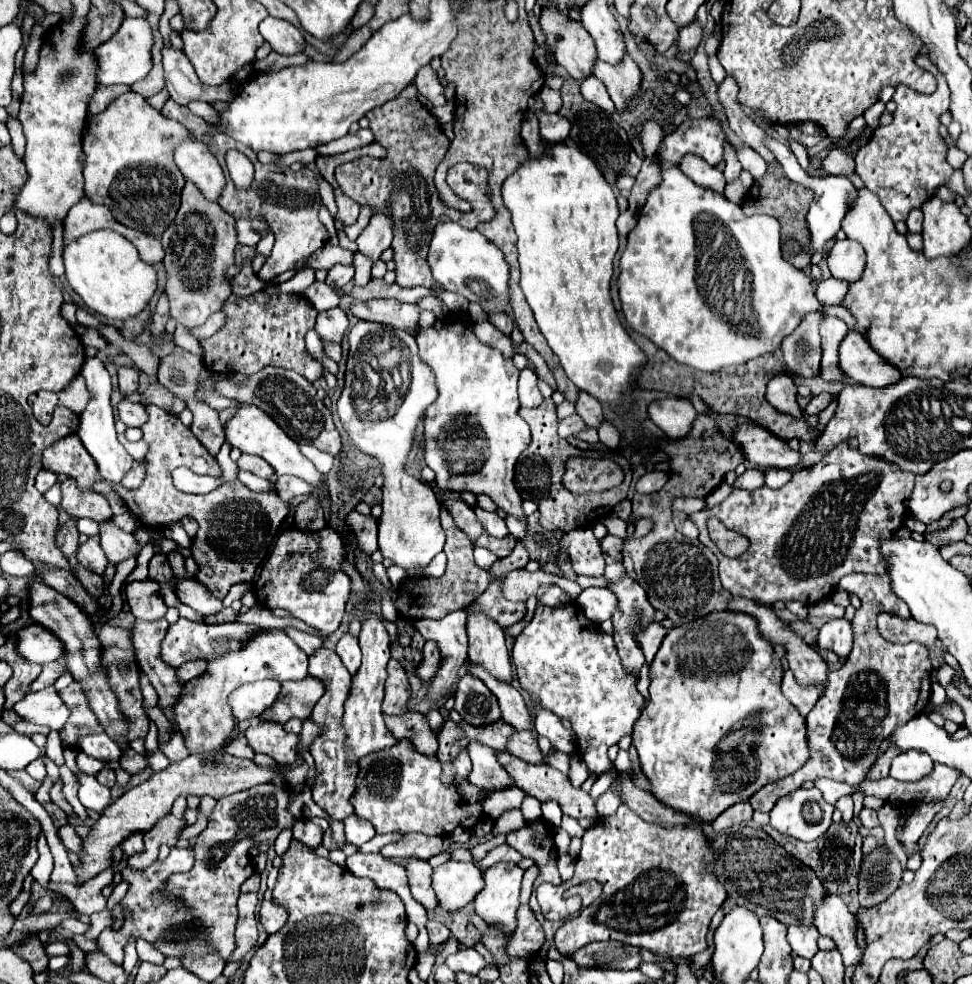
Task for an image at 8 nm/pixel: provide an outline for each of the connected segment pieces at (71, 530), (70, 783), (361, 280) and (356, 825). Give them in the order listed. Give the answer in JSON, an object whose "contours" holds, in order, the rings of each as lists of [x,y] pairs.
{"contours":[[[[69,517],[69,521],[59,529],[57,543],[59,543],[59,549],[63,551],[63,555],[65,555],[65,557],[69,557],[69,555],[77,553],[77,547],[79,547],[77,517]]],[[[61,765],[59,769],[61,769],[61,777],[63,777],[63,781],[65,781],[63,793],[65,793],[67,801],[73,805],[75,813],[85,821],[85,819],[87,819],[87,813],[85,813],[85,807],[81,805],[81,801],[79,801],[79,797],[77,797],[77,787],[79,787],[79,783],[77,783],[77,779],[73,777],[73,773],[71,773],[65,765]]],[[[355,253],[353,267],[355,267],[353,283],[355,283],[355,285],[365,285],[365,283],[371,279],[371,259],[367,259],[367,257]]],[[[355,815],[345,819],[345,839],[347,839],[347,843],[361,847],[369,839],[373,839],[373,835],[375,835],[375,827],[371,827],[371,823],[367,823],[367,821],[363,821]]]]}

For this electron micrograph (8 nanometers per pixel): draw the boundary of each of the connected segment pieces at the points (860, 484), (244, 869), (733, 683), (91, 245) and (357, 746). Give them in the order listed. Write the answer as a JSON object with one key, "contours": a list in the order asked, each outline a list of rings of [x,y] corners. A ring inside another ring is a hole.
{"contours":[[[[843,441],[817,465],[795,471],[793,479],[787,485],[779,489],[759,487],[755,491],[733,489],[723,503],[693,513],[691,519],[699,525],[699,541],[717,555],[719,577],[727,591],[747,599],[759,599],[765,605],[791,599],[797,599],[805,605],[813,605],[821,599],[827,599],[835,591],[843,575],[849,575],[853,571],[881,575],[887,571],[889,565],[883,559],[879,547],[883,539],[897,539],[895,531],[903,525],[907,503],[915,485],[913,481],[915,475],[911,471],[893,469],[885,459],[863,455],[857,449],[851,449],[847,441]],[[713,515],[719,517],[729,529],[745,535],[751,541],[749,549],[741,557],[729,559],[721,555],[717,545],[709,539],[707,519]]],[[[263,783],[257,787],[251,787],[247,791],[239,791],[233,795],[227,795],[223,799],[217,801],[213,815],[209,819],[207,829],[197,837],[195,843],[195,865],[189,873],[181,873],[181,875],[171,875],[169,883],[167,883],[167,891],[173,895],[183,897],[191,909],[193,915],[199,919],[199,931],[209,933],[209,941],[213,943],[213,947],[219,951],[219,955],[223,955],[223,959],[227,961],[231,951],[235,949],[235,923],[237,923],[237,897],[239,897],[239,887],[241,883],[253,875],[251,869],[251,859],[249,859],[249,849],[257,847],[261,843],[275,843],[277,835],[283,829],[293,829],[295,825],[295,817],[289,813],[289,803],[291,803],[291,793],[287,791],[279,791],[277,785],[273,783]]],[[[713,611],[707,617],[695,619],[693,625],[683,625],[683,627],[671,629],[667,633],[667,637],[663,639],[663,645],[657,651],[657,655],[655,655],[651,667],[649,667],[649,677],[651,677],[649,701],[647,701],[645,709],[641,711],[641,717],[635,723],[633,745],[639,751],[641,769],[643,769],[643,775],[651,781],[653,795],[657,795],[657,799],[661,799],[665,805],[669,805],[673,809],[679,809],[683,813],[689,813],[689,815],[697,817],[701,823],[711,823],[725,809],[729,809],[731,805],[747,801],[763,785],[779,781],[779,779],[795,773],[807,761],[809,751],[807,751],[807,725],[805,725],[805,719],[799,715],[799,711],[781,693],[783,665],[781,665],[779,659],[775,659],[773,643],[761,635],[753,615],[747,615],[747,613],[741,613],[741,611]]],[[[111,229],[93,231],[69,243],[63,251],[63,259],[65,275],[73,291],[91,311],[109,321],[125,321],[141,313],[157,289],[157,273],[153,265],[139,257],[131,241]]],[[[363,611],[363,621],[361,621],[361,635],[359,635],[359,645],[363,651],[363,663],[359,671],[353,677],[351,693],[345,701],[345,715],[343,715],[343,727],[347,731],[347,753],[349,759],[359,759],[363,755],[381,751],[385,747],[397,745],[397,739],[391,735],[391,731],[385,727],[383,721],[383,687],[387,679],[387,663],[391,659],[391,649],[389,649],[389,635],[379,621],[379,617],[373,611]]]]}

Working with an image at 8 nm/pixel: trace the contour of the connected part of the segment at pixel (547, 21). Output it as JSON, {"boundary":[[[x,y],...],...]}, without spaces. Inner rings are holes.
{"boundary":[[[545,7],[539,25],[557,63],[573,79],[583,81],[593,75],[593,65],[597,61],[595,43],[579,21],[563,19],[555,7]]]}

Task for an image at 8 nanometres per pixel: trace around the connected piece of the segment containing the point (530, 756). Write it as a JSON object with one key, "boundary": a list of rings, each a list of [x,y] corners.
{"boundary":[[[515,731],[507,741],[507,751],[529,763],[545,763],[537,747],[537,735],[531,731]]]}

